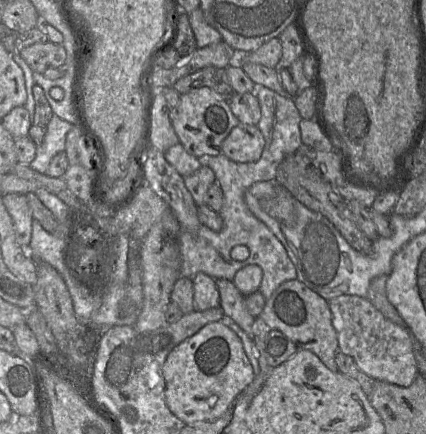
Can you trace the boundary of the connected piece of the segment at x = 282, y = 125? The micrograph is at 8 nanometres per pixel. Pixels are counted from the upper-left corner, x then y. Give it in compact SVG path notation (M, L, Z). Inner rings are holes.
M256 86L256 97L259 102L261 117L257 124L259 131L264 138L264 148L260 158L256 162L237 163L228 159L222 153L218 156L203 156L198 160L201 165L207 166L215 174L216 183L223 193L223 206L219 212L222 219L222 229L219 232L200 225L196 232L180 232L179 246L181 255L180 276L192 278L197 273L204 273L213 279L225 279L232 281L235 274L242 268L248 265L257 265L262 270L262 281L259 287L259 292L267 301L273 292L284 282L294 280L297 278L296 270L292 262L289 260L286 251L281 242L275 235L267 228L267 226L258 220L247 207L244 195L247 189L255 182L273 181L275 180L276 170L280 163L291 154L294 154L302 145L299 123L301 116L294 104L294 97L283 97L278 93L263 87ZM238 245L246 246L249 250L249 256L244 261L234 261L230 257L231 250Z

